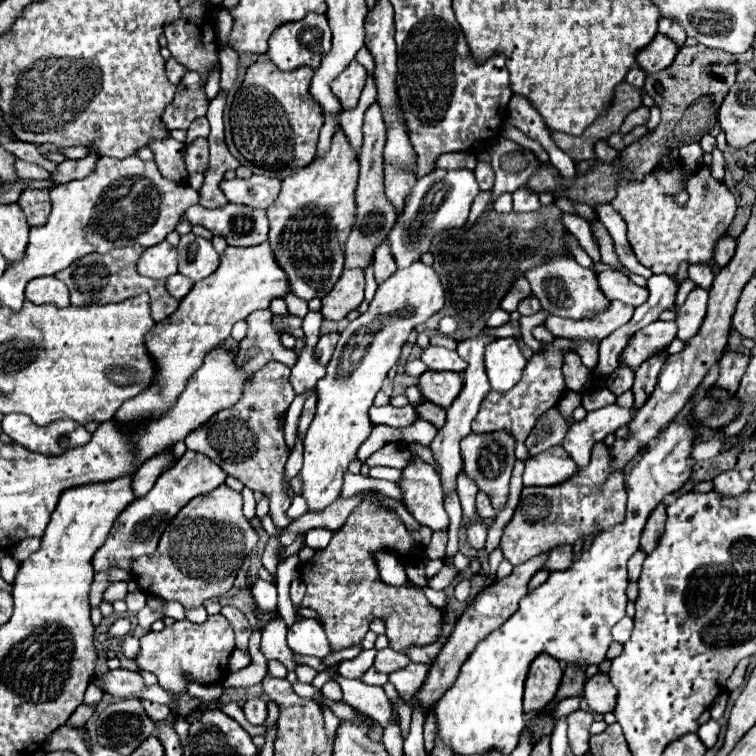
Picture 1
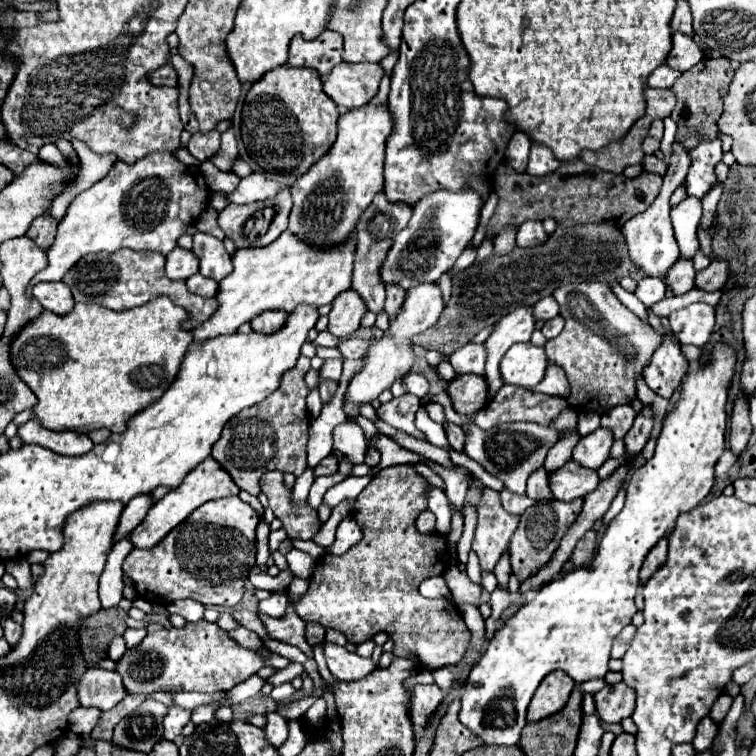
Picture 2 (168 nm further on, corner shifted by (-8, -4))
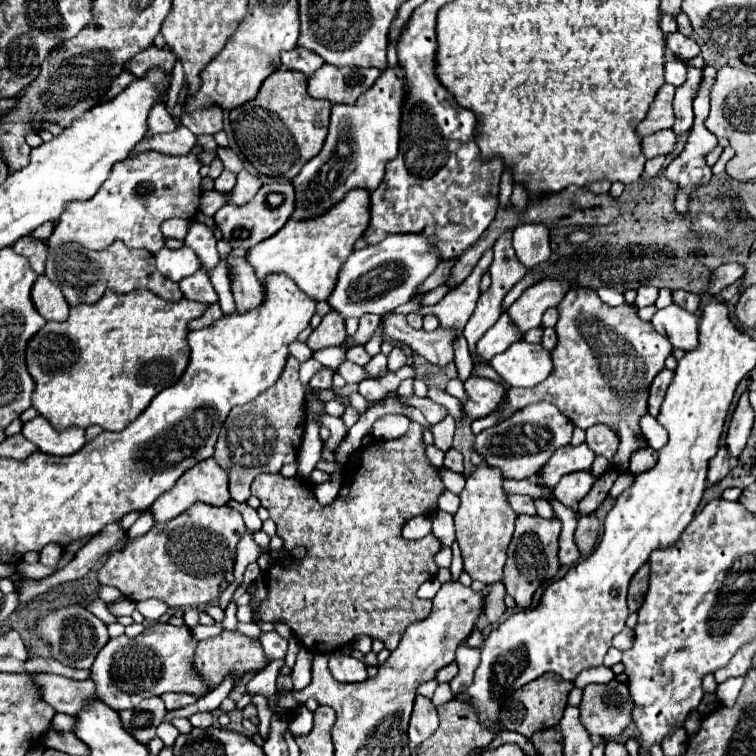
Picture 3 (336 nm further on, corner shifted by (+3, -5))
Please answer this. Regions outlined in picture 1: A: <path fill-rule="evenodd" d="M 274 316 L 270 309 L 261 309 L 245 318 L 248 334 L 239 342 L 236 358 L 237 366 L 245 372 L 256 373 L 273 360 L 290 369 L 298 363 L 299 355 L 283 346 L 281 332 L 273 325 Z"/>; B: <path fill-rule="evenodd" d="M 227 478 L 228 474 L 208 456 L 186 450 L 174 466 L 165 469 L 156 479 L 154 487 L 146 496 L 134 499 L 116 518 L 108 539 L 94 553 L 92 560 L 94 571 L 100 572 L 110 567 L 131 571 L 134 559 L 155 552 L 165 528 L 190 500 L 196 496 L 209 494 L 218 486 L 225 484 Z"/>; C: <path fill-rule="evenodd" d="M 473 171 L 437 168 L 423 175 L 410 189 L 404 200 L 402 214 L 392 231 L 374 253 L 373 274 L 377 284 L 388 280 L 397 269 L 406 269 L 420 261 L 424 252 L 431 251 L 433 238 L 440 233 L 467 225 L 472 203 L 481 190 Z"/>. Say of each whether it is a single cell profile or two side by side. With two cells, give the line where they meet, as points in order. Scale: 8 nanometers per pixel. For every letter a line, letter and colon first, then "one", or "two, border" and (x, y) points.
A: one
B: one
C: two, border (387, 241), (389, 253), (397, 268)

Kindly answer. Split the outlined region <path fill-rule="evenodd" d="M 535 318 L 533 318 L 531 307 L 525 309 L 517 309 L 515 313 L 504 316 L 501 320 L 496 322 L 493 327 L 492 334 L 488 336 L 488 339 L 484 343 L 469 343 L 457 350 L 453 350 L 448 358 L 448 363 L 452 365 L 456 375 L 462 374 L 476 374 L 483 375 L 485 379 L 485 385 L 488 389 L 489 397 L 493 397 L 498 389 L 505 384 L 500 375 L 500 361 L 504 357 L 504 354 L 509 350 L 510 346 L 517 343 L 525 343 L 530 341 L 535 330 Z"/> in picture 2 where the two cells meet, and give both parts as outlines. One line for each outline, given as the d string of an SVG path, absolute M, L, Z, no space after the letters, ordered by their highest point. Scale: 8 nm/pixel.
M531 307L517 309L515 313L508 314L496 322L492 334L484 341L485 369L483 378L490 398L505 384L499 369L501 358L513 344L530 341L535 330L534 322L535 318L533 318Z
M469 343L457 350L453 350L448 358L456 375L483 375L485 369L485 348L482 343Z

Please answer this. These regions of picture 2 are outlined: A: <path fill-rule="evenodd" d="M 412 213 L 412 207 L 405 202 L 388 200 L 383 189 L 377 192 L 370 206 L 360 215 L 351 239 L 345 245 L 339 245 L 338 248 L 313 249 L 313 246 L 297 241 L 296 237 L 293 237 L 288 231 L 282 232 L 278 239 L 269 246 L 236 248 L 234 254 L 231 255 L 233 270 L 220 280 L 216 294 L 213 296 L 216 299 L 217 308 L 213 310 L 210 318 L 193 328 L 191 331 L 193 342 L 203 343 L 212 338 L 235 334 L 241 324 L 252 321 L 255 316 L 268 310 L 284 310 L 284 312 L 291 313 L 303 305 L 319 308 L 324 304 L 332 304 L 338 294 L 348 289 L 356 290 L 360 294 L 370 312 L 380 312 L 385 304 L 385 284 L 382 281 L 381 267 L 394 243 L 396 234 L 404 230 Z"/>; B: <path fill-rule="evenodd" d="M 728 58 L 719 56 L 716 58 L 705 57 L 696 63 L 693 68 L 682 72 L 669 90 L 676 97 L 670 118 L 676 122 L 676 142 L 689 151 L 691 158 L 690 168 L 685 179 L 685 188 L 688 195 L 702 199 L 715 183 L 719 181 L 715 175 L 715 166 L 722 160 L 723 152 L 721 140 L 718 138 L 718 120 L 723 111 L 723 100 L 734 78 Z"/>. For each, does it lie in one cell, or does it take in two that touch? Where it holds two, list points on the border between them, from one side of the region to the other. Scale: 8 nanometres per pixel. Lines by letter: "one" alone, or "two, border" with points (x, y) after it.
A: two, border (354, 232), (355, 246), (350, 278), (351, 288)
B: two, border (717, 137), (702, 141), (689, 151)

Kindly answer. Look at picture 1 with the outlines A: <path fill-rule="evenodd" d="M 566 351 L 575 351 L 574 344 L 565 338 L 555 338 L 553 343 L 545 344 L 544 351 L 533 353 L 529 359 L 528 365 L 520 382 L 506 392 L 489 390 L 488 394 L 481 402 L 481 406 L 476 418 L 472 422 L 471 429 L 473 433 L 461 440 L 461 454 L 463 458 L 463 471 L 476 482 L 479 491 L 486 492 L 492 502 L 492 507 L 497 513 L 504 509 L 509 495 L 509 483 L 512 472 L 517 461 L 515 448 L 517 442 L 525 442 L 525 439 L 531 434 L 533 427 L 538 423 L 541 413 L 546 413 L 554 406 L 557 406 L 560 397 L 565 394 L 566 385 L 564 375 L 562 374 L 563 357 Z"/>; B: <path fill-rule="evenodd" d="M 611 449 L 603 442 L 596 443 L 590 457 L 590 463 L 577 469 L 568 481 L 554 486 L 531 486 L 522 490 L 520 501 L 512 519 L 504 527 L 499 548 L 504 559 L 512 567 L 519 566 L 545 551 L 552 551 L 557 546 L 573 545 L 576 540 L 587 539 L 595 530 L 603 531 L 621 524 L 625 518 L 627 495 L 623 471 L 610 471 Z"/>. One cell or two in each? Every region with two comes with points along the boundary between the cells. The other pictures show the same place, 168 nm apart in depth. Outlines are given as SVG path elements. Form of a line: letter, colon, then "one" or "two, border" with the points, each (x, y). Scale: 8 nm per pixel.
A: two, border (473, 433), (505, 429), (517, 441)
B: one

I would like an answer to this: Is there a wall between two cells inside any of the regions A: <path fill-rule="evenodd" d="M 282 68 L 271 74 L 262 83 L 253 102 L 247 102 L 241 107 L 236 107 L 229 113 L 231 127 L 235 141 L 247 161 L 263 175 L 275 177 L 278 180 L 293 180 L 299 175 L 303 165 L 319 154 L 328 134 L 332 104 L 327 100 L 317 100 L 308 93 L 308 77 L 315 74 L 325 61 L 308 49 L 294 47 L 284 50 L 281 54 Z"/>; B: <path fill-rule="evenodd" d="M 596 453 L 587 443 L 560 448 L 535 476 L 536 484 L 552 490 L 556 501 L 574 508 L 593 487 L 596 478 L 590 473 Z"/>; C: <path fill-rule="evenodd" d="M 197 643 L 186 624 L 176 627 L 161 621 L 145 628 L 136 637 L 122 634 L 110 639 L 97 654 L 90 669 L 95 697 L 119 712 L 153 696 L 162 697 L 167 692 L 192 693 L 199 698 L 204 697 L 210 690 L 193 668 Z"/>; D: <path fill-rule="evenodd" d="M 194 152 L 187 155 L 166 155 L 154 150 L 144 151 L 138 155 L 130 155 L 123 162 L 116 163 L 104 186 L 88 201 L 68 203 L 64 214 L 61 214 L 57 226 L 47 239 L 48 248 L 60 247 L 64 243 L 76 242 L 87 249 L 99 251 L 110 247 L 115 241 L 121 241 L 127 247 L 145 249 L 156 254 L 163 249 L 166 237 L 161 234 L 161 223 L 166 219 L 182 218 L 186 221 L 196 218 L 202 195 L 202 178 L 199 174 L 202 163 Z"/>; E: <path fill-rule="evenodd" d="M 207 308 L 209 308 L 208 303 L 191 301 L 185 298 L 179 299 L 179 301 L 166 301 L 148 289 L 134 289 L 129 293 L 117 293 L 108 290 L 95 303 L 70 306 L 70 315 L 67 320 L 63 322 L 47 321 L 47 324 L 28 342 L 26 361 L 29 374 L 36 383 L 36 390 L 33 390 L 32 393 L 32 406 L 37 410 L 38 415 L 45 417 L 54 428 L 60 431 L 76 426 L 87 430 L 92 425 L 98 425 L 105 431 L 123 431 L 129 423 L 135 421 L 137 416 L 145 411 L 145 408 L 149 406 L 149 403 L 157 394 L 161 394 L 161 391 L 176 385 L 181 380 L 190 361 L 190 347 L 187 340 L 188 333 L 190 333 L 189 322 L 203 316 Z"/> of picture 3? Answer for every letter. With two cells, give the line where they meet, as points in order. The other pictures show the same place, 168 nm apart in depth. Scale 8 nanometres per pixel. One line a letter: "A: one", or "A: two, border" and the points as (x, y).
A: two, border (282, 68), (300, 71), (307, 78)
B: two, border (589, 471), (579, 470), (574, 473), (565, 474), (552, 490)
C: one
D: one
E: one

